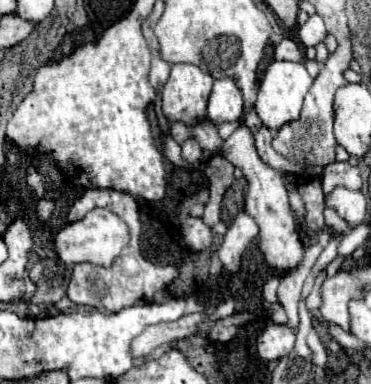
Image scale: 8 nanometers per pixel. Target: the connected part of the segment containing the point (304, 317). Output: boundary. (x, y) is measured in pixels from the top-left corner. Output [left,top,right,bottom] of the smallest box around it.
[297,300,313,345]

